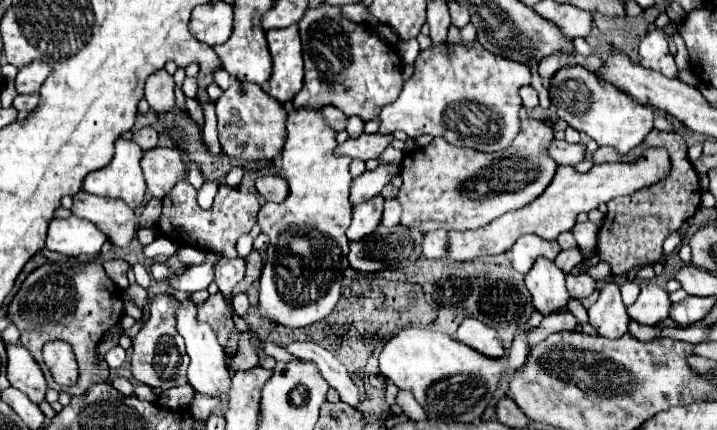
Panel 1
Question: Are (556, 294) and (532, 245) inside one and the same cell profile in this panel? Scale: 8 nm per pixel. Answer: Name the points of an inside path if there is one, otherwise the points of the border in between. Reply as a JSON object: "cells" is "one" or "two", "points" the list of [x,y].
{"cells":"two","points":[[525,276],[530,272],[530,269],[534,266],[534,263],[539,258],[543,257],[555,260]]}

